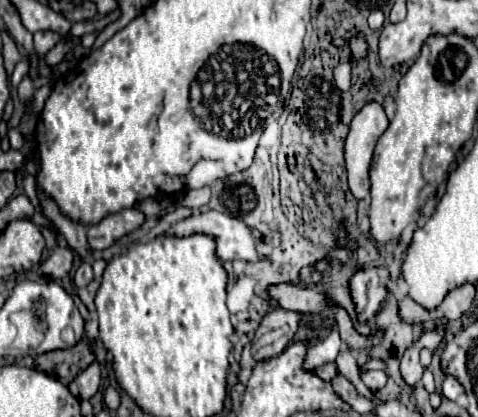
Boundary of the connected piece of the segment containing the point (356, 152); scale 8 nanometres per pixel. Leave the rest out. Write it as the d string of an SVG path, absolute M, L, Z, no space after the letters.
M368 102L364 108L352 118L350 132L344 144L344 160L348 170L348 184L354 198L362 200L370 192L370 162L372 152L382 136L382 132L388 128L388 118L384 108L378 102Z

